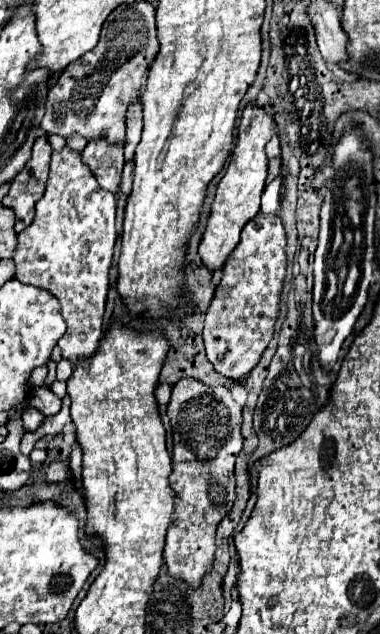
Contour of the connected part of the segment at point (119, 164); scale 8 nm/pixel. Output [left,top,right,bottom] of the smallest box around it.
[82,140,124,192]

